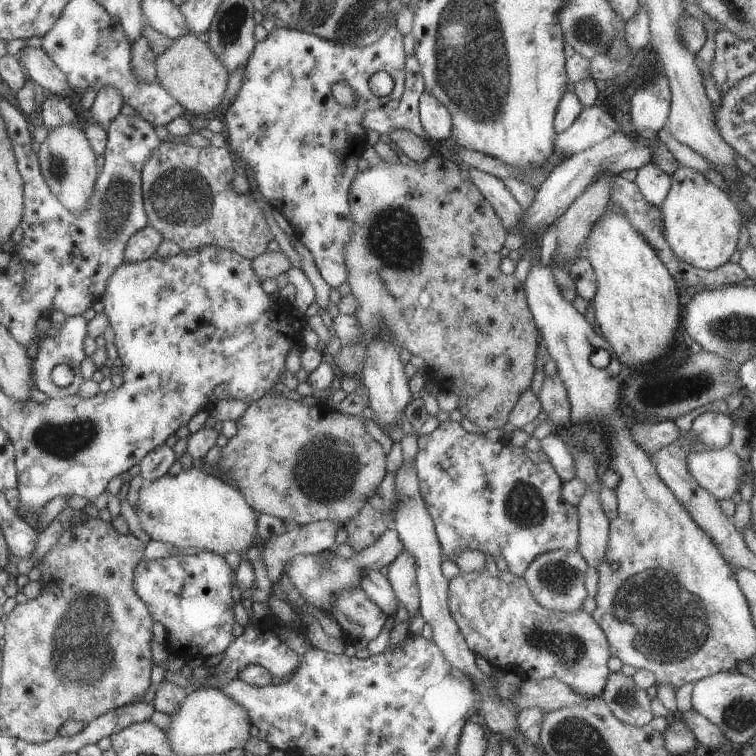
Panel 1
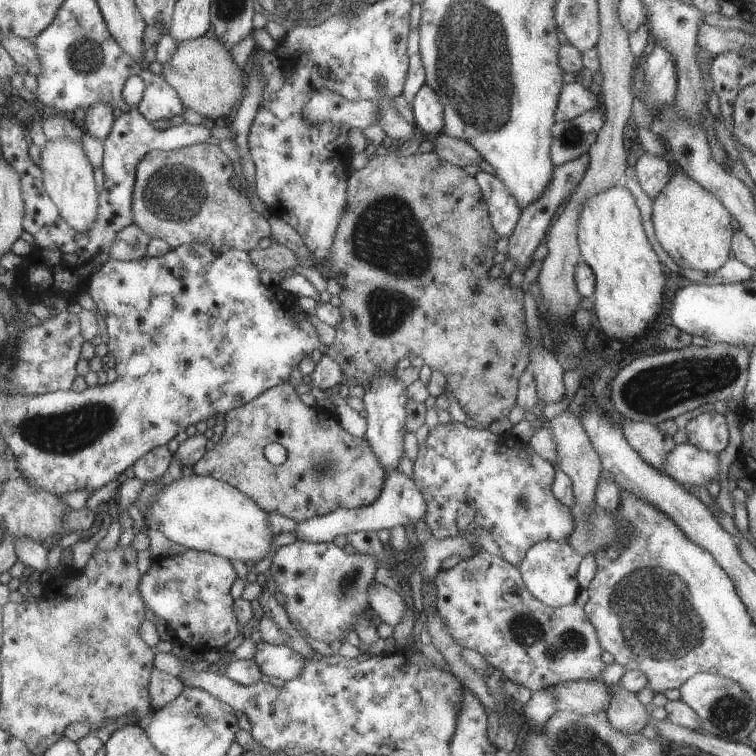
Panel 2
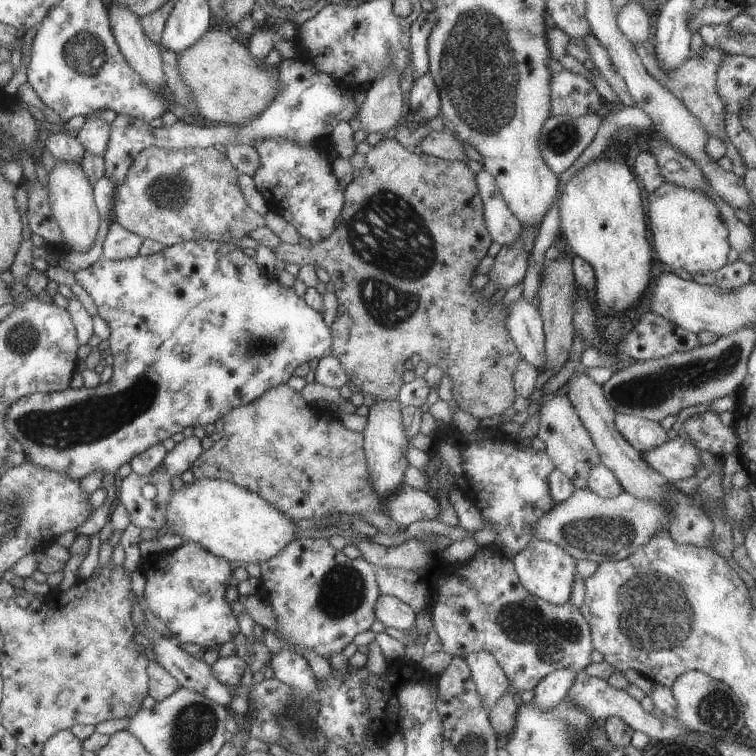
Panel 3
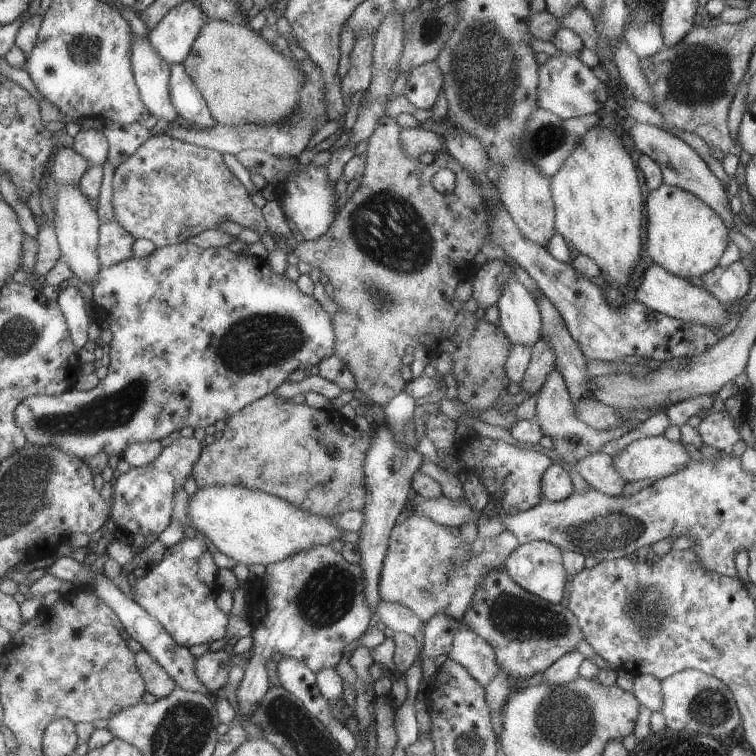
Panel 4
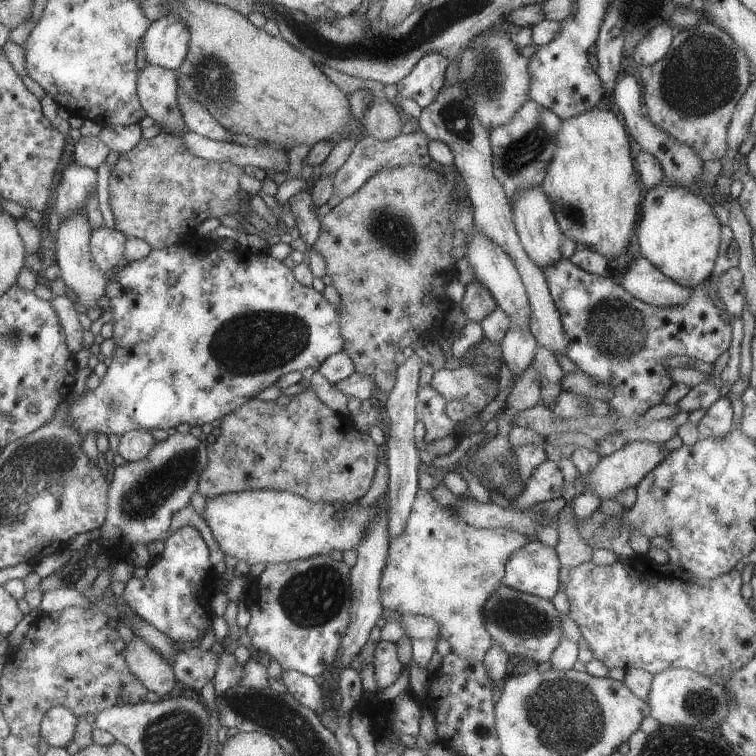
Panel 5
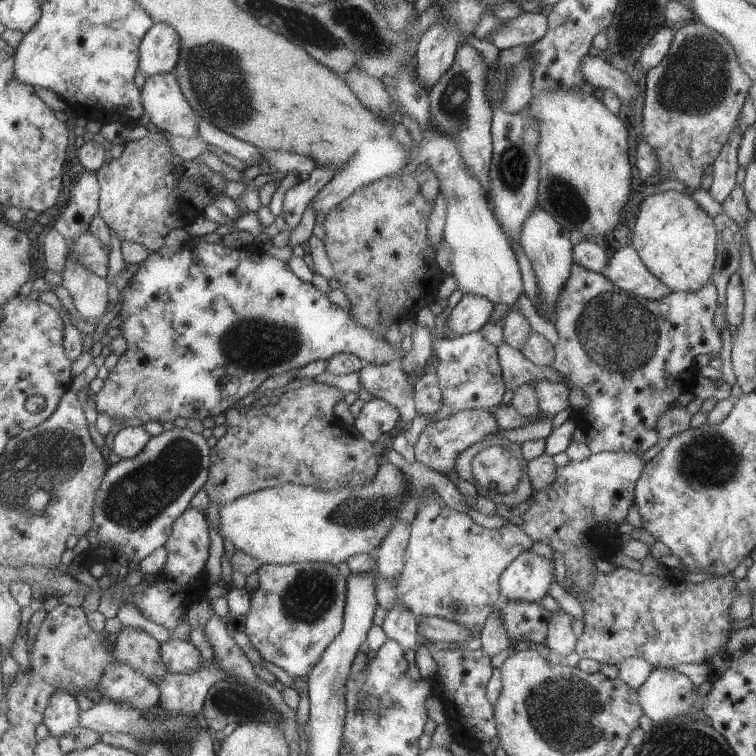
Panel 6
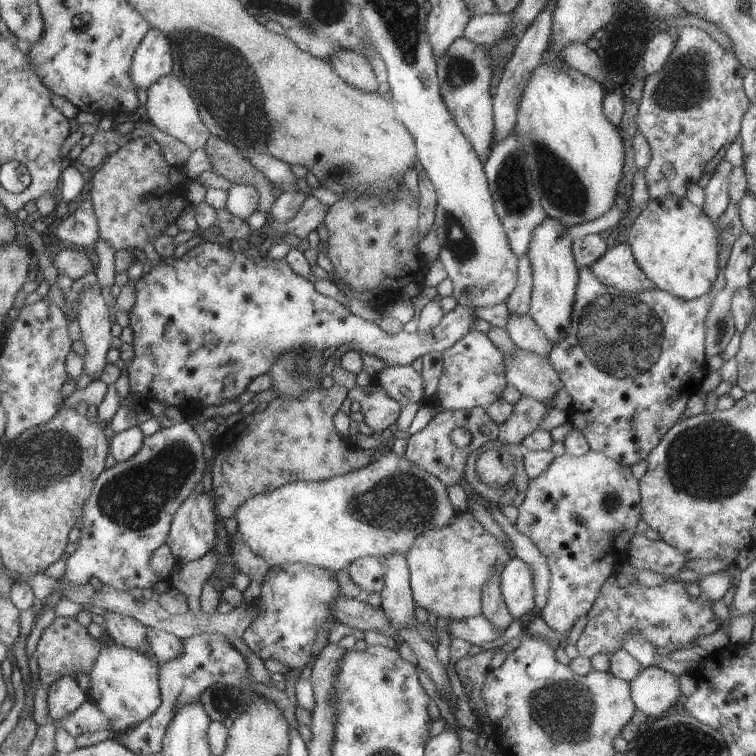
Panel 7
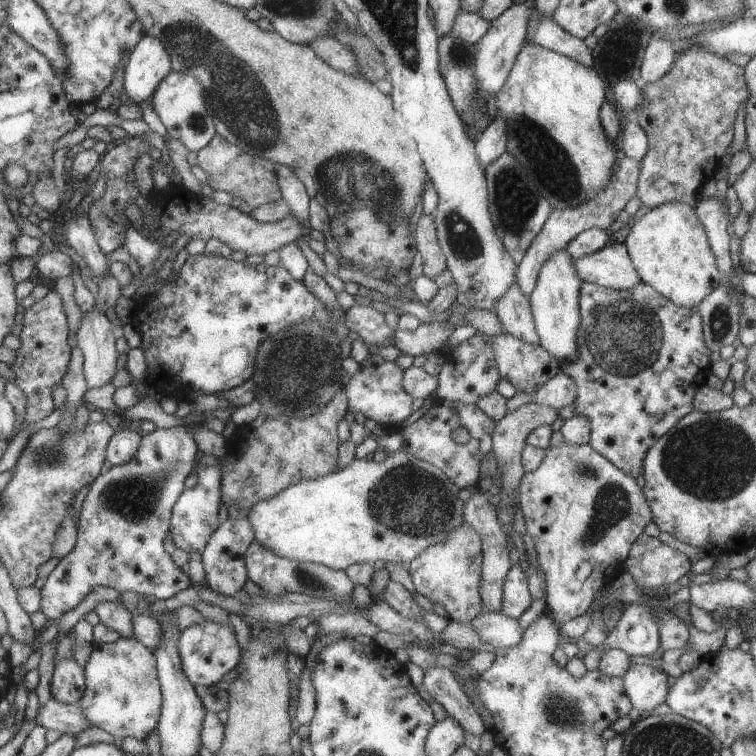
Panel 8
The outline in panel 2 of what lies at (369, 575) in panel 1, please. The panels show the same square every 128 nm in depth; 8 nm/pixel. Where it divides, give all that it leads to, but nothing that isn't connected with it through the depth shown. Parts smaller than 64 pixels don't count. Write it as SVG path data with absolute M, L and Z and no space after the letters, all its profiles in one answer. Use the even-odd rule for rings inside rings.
M373 581L367 586L368 606L379 620L385 624L395 626L406 613L401 595L388 586Z

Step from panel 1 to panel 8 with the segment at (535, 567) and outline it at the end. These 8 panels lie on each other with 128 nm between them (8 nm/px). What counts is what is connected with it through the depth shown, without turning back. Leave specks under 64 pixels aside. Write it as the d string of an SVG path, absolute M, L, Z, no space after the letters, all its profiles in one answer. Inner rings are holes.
M518 564L512 565L502 583L500 612L505 617L516 620L529 608L531 602L526 575Z

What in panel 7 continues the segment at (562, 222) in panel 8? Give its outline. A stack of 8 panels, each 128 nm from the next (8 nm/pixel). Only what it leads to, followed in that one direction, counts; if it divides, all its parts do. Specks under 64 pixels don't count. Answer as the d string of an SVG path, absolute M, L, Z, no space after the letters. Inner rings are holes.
M527 254L518 257L515 288L504 303L511 314L528 314L530 293L532 292L530 259Z

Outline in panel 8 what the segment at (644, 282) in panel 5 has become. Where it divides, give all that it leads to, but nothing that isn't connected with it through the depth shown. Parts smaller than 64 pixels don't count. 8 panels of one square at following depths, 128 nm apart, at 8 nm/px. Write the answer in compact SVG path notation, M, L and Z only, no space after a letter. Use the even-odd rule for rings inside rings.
M623 243L608 244L602 250L587 254L587 256L581 256L581 258L570 257L571 264L575 268L575 274L577 274L580 281L595 284L599 287L611 288L612 290L629 289L633 288L637 282L641 283Z

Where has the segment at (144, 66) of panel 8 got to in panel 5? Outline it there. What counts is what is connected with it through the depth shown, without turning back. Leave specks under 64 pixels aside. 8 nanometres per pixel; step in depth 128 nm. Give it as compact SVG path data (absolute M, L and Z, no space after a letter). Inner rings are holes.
M168 13L165 16L159 17L157 20L150 22L142 34L144 59L152 65L175 71L185 58L189 37L190 34L186 22L180 16Z

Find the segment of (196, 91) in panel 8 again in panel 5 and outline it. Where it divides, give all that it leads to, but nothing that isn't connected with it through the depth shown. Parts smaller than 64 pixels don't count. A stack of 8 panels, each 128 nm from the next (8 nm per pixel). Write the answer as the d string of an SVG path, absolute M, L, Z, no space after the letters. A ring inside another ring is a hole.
M145 63L137 73L136 93L141 108L161 130L179 133L184 126L176 97L178 80L173 69Z

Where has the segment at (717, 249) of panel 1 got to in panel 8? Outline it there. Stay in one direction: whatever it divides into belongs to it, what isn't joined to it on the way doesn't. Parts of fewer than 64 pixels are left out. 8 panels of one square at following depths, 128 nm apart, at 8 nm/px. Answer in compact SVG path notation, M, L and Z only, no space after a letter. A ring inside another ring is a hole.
M667 202L649 210L630 224L624 241L629 259L641 283L653 288L675 306L693 308L719 285L719 272L705 230L694 208L681 202Z

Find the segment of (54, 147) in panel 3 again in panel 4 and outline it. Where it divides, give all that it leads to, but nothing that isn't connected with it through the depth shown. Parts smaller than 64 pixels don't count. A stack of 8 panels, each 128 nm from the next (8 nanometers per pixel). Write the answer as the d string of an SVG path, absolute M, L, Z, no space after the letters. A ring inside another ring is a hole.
M59 147L52 155L50 172L57 187L77 183L90 165L86 158L73 150L73 147Z

